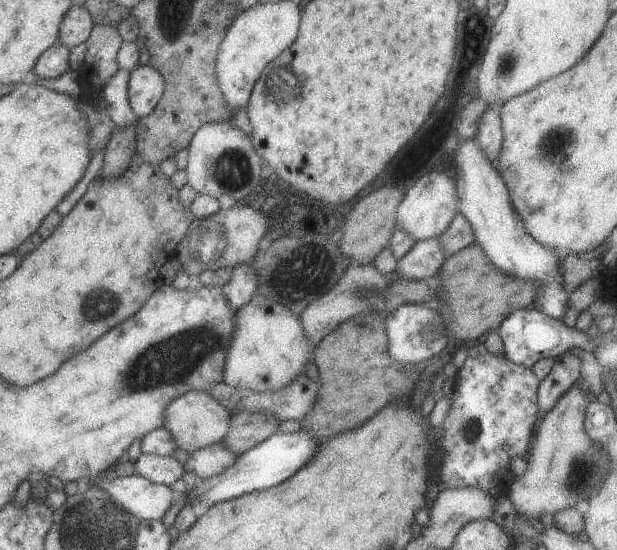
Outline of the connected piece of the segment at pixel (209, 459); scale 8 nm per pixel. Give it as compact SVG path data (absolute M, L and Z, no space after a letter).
M214 443L189 453L189 458L182 465L185 471L194 472L197 481L208 480L222 474L233 465L237 454L220 443Z

